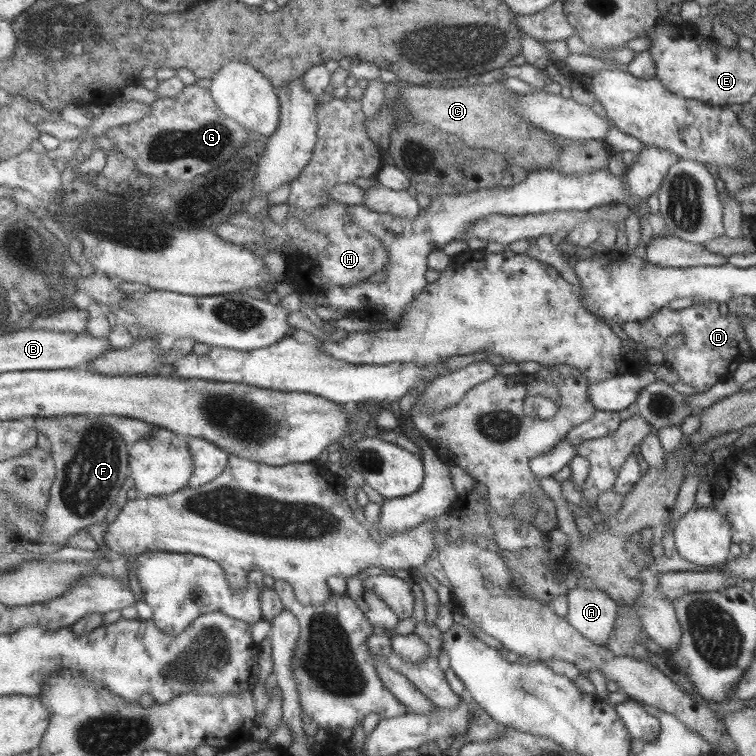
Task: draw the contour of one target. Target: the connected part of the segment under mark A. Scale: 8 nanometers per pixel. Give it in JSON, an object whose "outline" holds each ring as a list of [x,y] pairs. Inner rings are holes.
{"outline":[[[572,588],[566,595],[568,623],[593,644],[605,646],[617,622],[617,602],[598,588]]]}

